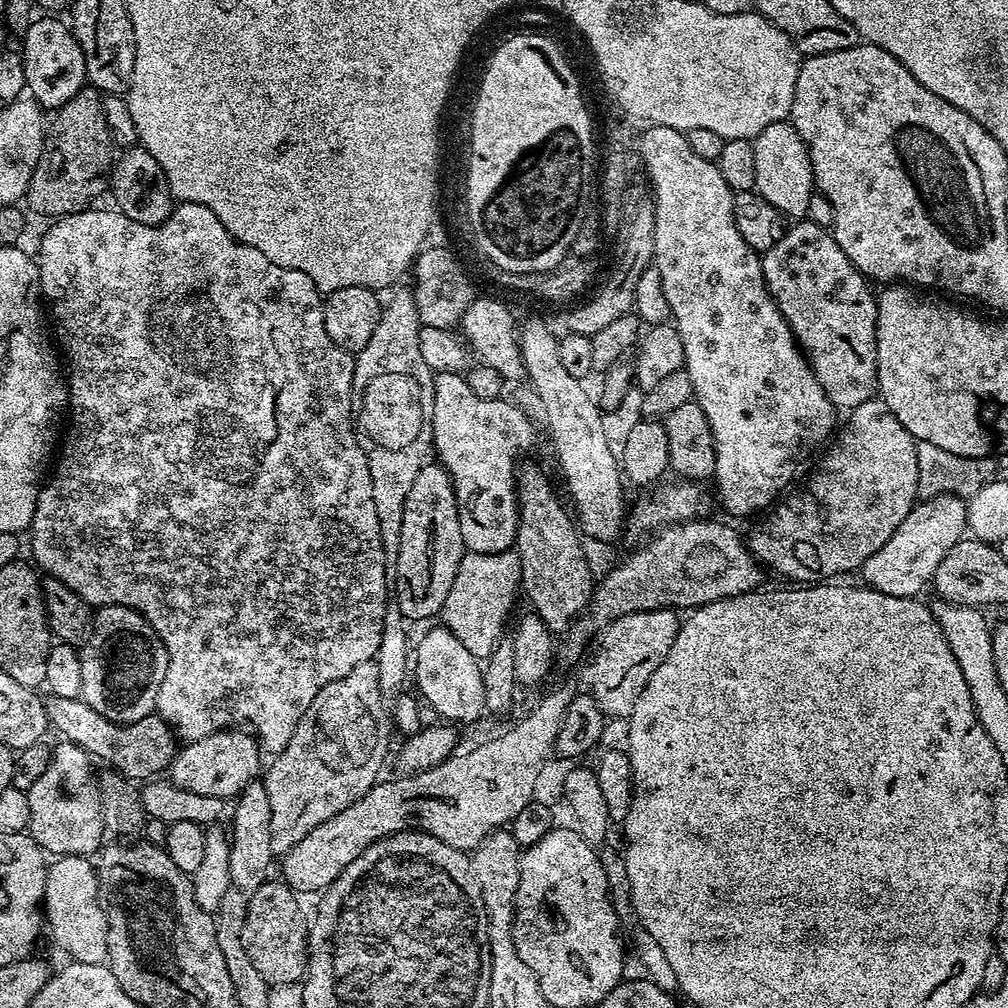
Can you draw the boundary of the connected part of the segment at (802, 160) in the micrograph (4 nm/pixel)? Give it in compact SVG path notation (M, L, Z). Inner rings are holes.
M779 120L762 134L758 134L752 141L754 150L754 191L774 210L778 210L781 217L796 216L792 218L804 218L808 207L814 197L814 181L812 179L812 163L806 142L798 134L798 130L788 120Z

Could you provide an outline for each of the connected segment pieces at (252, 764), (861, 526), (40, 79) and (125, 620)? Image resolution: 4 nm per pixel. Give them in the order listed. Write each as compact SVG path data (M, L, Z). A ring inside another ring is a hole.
M229 728L223 732L210 734L206 738L198 738L197 740L185 743L177 751L175 758L172 760L170 779L173 784L176 784L182 790L190 790L194 794L206 794L219 800L235 798L240 795L240 791L251 780L255 780L261 775L262 764L260 768L260 756L262 757L262 749L251 731Z
M879 398L862 402L851 409L847 416L848 421L840 437L838 432L831 441L832 449L821 458L812 477L797 492L789 491L765 515L769 516L752 533L747 533L746 543L752 551L752 557L769 573L777 572L784 582L811 586L833 578L847 577L844 576L847 572L855 573L866 562L866 558L874 554L874 550L882 550L882 542L886 542L886 538L890 538L890 534L902 526L902 518L906 518L913 504L917 503L917 441L905 430L902 422L894 418L894 414Z
M44 14L41 20L33 19L22 37L22 55L26 70L27 91L44 110L55 110L70 102L87 81L86 62L82 47L67 23L55 20L55 15Z
M117 604L97 607L88 629L87 639L79 645L78 651L82 668L80 696L95 712L102 714L102 718L115 724L129 724L155 713L158 686L162 686L162 678L166 678L168 655L160 636L148 625L145 616L139 616L133 608Z

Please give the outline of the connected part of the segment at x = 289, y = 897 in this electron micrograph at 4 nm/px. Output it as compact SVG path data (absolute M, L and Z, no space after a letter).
M272 878L254 890L250 906L246 910L244 928L240 931L242 942L250 962L254 962L258 974L266 978L269 986L278 984L300 984L308 971L308 929L309 921L304 920L297 893L279 879Z

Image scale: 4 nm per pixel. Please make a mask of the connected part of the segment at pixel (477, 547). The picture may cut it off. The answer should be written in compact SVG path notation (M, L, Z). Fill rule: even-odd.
M437 372L434 379L434 414L432 415L432 447L434 456L448 472L456 496L458 522L461 523L464 547L468 552L498 554L507 552L516 542L516 456L528 452L536 440L536 428L520 408L507 404L504 398L478 398L470 390L467 379L459 372Z

